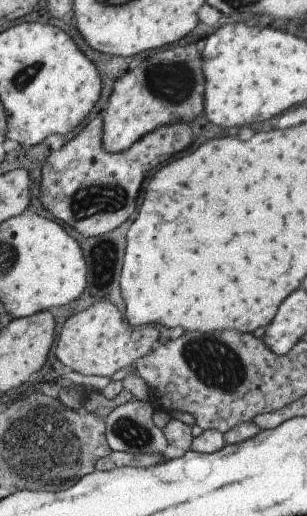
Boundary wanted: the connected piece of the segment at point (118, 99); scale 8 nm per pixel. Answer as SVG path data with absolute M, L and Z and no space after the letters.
M178 46L172 50L164 50L152 54L142 60L134 72L114 84L106 102L106 109L101 113L101 146L108 153L119 153L126 150L135 140L152 132L162 125L170 123L190 123L202 110L202 93L204 77L200 68L200 54L190 46Z

